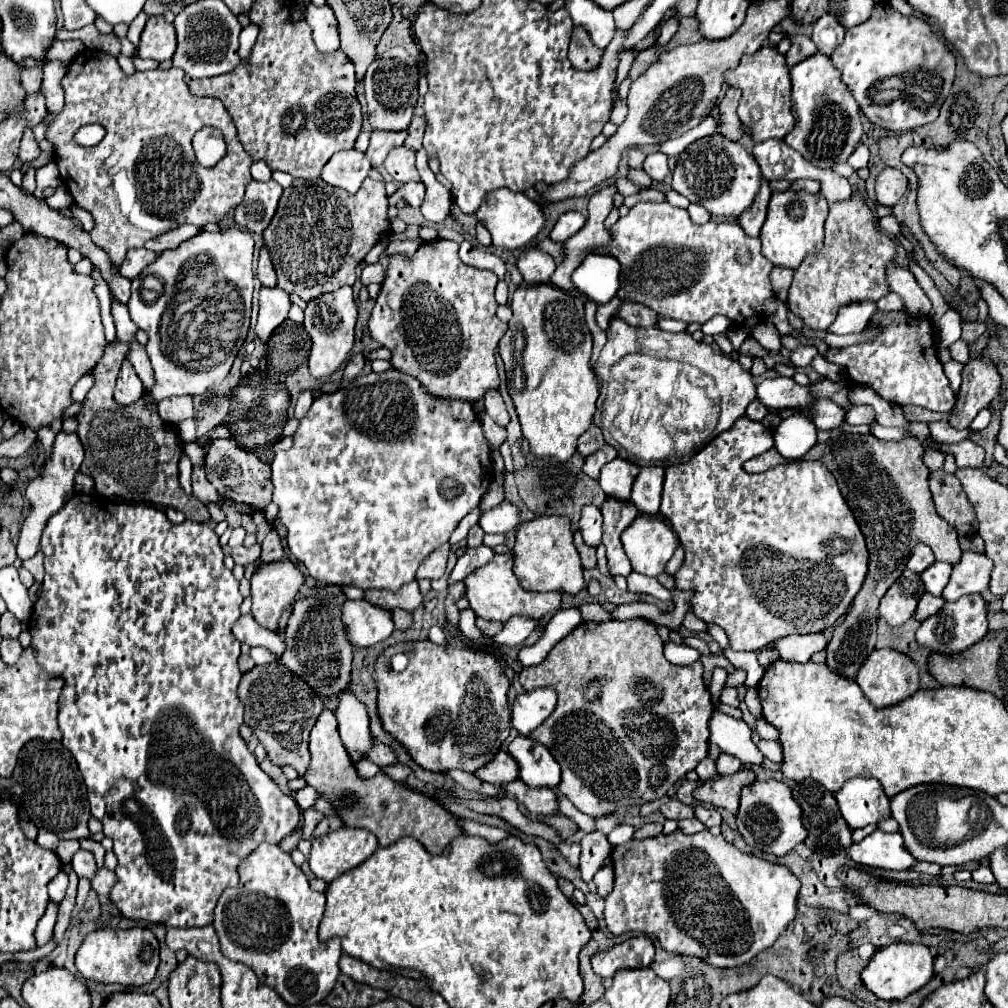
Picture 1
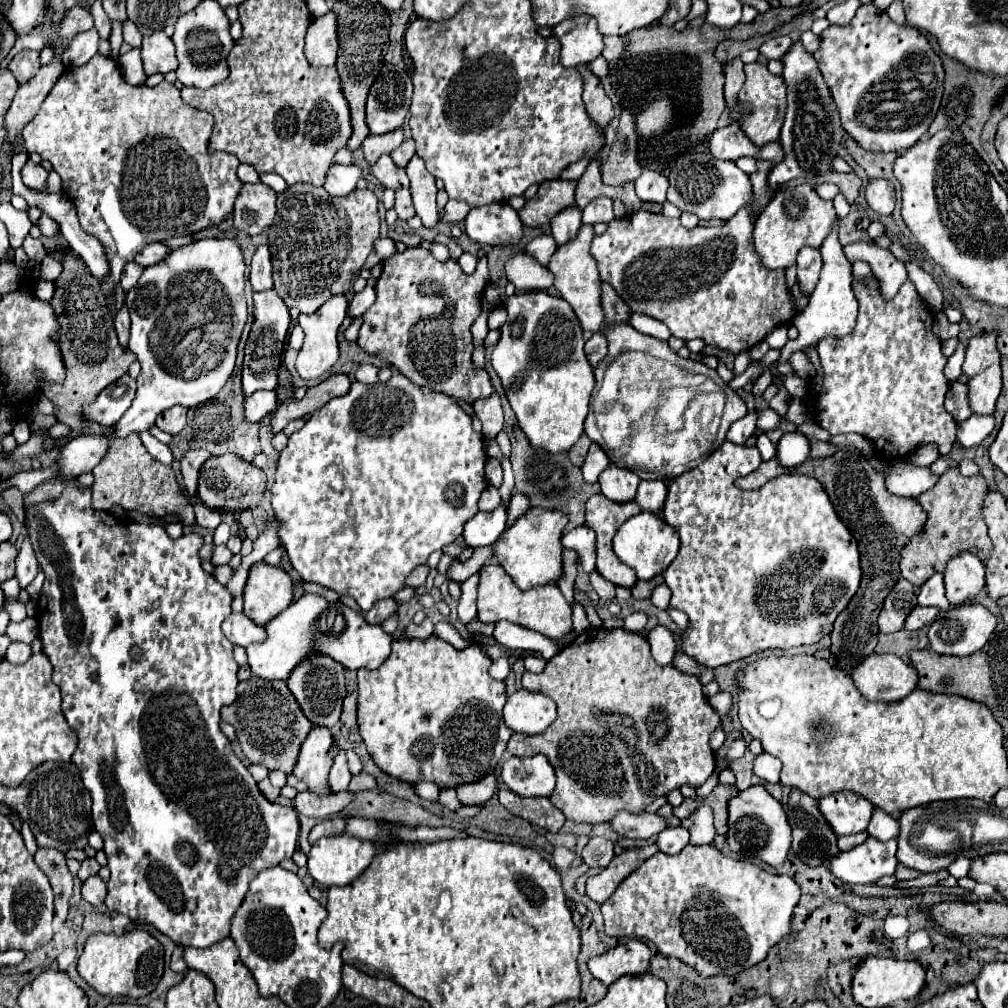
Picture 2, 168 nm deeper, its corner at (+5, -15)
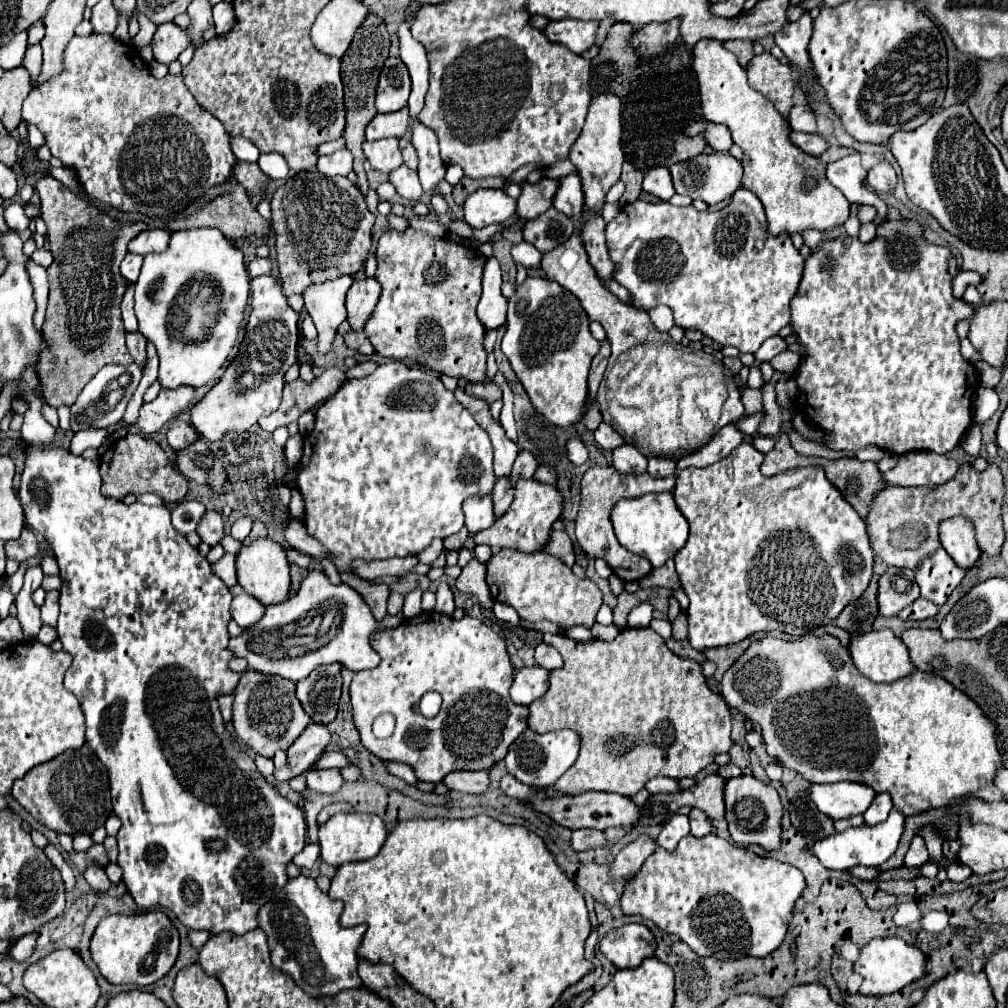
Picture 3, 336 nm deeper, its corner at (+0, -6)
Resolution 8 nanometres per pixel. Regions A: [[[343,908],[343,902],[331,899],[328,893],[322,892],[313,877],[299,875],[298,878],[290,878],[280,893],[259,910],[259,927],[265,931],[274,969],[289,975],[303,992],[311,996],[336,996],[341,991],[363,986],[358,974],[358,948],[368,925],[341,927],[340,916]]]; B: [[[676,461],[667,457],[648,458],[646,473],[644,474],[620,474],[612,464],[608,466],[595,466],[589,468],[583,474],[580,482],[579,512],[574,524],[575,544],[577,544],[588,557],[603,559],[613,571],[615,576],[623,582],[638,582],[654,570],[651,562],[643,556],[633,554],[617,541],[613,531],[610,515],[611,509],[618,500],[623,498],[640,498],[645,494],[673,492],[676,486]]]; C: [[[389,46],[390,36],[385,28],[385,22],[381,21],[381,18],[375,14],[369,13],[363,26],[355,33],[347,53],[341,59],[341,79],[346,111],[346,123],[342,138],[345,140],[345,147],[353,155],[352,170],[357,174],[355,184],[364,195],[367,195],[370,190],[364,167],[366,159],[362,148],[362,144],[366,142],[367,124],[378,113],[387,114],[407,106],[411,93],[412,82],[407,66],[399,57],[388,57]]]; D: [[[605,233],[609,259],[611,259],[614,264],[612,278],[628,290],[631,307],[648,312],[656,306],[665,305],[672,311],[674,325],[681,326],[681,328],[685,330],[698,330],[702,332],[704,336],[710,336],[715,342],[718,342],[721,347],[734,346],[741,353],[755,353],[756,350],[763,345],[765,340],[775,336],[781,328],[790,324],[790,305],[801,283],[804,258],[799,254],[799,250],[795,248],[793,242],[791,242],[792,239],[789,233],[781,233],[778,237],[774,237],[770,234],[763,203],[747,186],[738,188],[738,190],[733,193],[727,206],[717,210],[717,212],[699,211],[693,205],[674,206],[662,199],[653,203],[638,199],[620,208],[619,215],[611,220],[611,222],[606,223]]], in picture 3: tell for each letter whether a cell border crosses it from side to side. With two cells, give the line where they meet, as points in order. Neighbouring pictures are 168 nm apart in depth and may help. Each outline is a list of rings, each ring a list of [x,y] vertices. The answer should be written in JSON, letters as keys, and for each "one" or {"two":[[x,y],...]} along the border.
{"A":"one","B":{"two":[[646,473],[648,472],[655,477],[675,475]]},"C":{"two":[[388,57],[382,64],[375,88],[374,105],[378,112]]},"D":"one"}

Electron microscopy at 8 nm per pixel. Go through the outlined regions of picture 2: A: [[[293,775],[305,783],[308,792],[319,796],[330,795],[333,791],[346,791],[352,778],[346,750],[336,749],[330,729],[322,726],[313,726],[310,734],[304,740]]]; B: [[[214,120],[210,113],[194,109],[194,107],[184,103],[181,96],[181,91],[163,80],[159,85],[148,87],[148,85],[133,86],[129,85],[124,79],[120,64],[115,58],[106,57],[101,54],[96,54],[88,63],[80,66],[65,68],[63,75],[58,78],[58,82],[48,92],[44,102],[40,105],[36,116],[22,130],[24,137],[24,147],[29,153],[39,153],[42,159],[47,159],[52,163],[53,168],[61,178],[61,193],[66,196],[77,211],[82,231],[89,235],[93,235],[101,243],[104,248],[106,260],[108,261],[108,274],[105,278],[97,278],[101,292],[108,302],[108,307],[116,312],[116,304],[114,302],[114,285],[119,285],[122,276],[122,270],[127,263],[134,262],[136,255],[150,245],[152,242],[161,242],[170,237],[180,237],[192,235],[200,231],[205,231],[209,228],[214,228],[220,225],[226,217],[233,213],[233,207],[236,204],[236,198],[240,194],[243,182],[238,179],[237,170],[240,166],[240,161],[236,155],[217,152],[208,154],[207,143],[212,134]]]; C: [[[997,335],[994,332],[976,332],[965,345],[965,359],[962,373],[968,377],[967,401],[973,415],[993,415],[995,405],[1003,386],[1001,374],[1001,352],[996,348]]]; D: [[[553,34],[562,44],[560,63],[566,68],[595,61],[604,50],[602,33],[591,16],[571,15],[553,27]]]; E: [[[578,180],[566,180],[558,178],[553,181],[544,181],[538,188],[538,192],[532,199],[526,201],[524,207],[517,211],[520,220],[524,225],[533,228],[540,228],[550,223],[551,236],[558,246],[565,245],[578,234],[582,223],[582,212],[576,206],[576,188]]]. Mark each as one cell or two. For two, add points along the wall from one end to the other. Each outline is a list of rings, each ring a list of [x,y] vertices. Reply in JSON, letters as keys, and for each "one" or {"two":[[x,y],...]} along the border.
{"A":{"two":[[336,749],[327,778],[327,783],[333,790]]},"B":"one","C":"one","D":"one","E":{"two":[[575,206],[568,206],[556,214],[551,219],[551,222]]}}

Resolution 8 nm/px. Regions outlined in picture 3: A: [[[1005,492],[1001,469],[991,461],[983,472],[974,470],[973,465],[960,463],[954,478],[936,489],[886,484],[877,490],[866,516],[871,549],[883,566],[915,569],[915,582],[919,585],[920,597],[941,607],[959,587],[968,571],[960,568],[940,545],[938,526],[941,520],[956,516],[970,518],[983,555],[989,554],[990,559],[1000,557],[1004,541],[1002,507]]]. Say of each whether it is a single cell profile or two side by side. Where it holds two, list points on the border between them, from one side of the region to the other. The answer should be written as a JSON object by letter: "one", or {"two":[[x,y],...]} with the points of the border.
{"A":{"two":[[940,545],[927,556],[916,569]]}}

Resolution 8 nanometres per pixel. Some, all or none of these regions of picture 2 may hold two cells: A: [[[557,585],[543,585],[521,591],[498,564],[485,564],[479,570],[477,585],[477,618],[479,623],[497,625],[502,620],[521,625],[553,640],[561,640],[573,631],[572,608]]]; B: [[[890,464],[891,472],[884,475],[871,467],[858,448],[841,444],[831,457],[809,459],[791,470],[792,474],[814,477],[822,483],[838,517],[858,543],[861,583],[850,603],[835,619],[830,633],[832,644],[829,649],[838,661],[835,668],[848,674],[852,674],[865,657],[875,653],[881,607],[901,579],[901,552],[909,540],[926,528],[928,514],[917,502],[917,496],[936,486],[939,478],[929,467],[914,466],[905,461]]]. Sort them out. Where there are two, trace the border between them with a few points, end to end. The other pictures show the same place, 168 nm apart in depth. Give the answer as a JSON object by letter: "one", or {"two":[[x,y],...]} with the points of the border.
{"A":"one","B":{"two":[[885,475],[884,485],[891,492],[896,495],[914,496],[916,498]]}}

